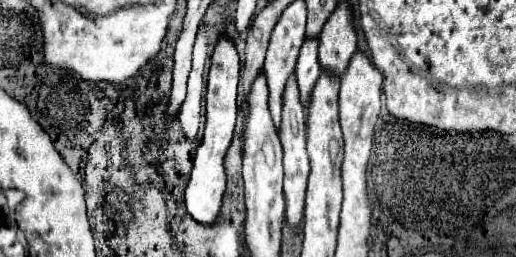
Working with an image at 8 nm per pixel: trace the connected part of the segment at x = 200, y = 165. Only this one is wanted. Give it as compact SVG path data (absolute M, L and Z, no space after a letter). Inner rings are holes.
M220 38L212 66L208 74L208 92L206 92L206 130L204 138L194 154L194 166L190 174L190 182L186 186L186 208L190 216L200 224L214 224L222 206L222 196L226 190L226 170L224 170L224 156L232 140L234 124L236 124L236 86L238 86L238 52L236 46L228 38Z

